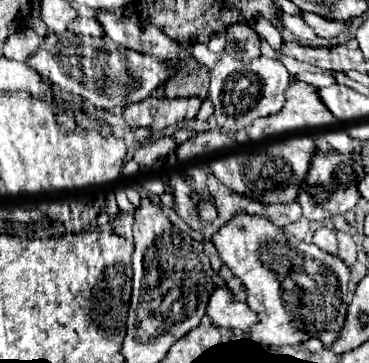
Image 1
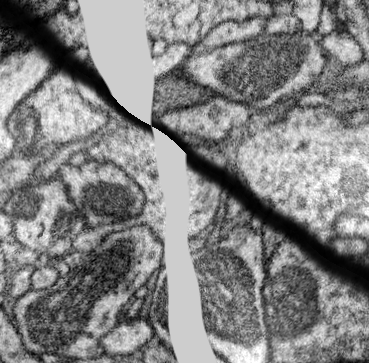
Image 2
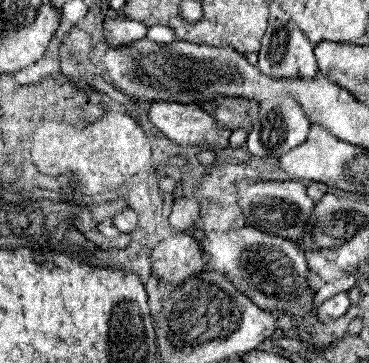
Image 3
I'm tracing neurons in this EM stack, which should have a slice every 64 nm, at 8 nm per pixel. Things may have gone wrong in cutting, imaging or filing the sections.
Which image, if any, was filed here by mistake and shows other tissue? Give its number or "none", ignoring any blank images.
none

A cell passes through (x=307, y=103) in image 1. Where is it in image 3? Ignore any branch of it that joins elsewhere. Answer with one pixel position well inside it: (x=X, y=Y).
(x=323, y=160)

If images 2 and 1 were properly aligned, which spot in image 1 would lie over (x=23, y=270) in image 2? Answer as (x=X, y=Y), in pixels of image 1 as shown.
(x=345, y=232)

